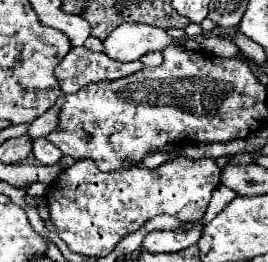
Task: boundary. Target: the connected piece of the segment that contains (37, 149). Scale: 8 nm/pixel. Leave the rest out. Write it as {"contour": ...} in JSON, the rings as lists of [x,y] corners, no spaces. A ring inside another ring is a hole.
{"contour":[[[36,139],[32,143],[32,155],[38,159],[42,165],[54,165],[60,161],[62,153],[56,145],[52,145],[48,139]]]}

